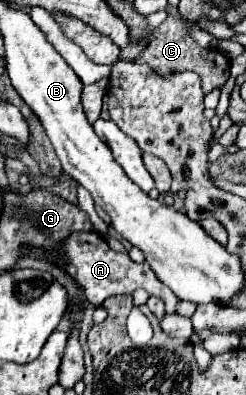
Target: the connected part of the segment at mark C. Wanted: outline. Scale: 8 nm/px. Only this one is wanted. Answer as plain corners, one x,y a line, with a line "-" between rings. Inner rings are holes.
167,16
167,20
155,30
149,48
137,60
151,64
151,68
155,68
155,72
159,72
159,74
173,74
173,72
183,72
183,70
197,72
201,78
203,90
207,94
211,88
225,84
225,80
229,76
229,58
223,56
217,48
209,48
209,50
199,48
187,34
187,22
189,20
185,20
185,18
175,20
175,18

